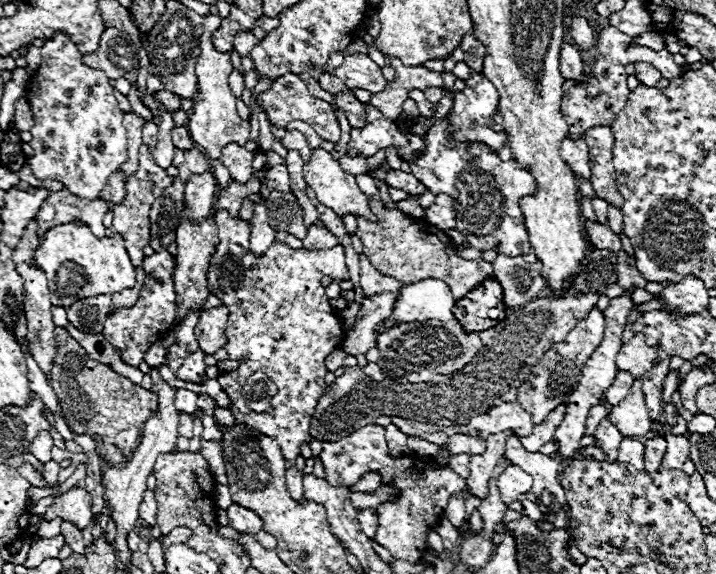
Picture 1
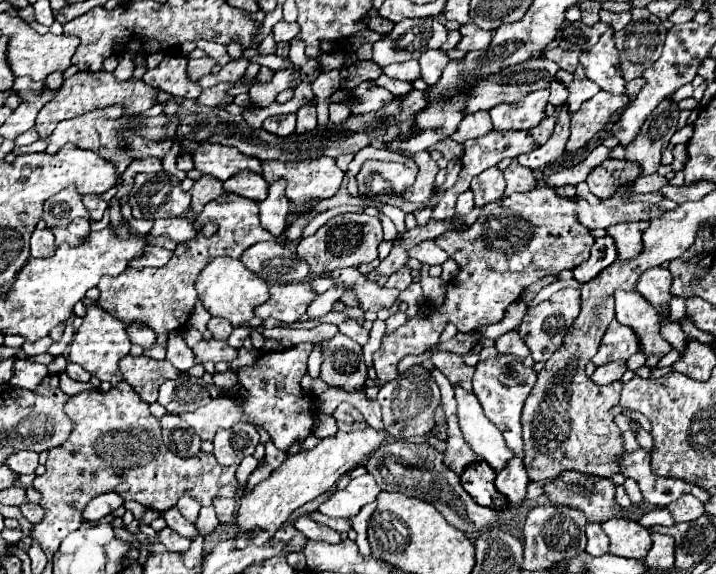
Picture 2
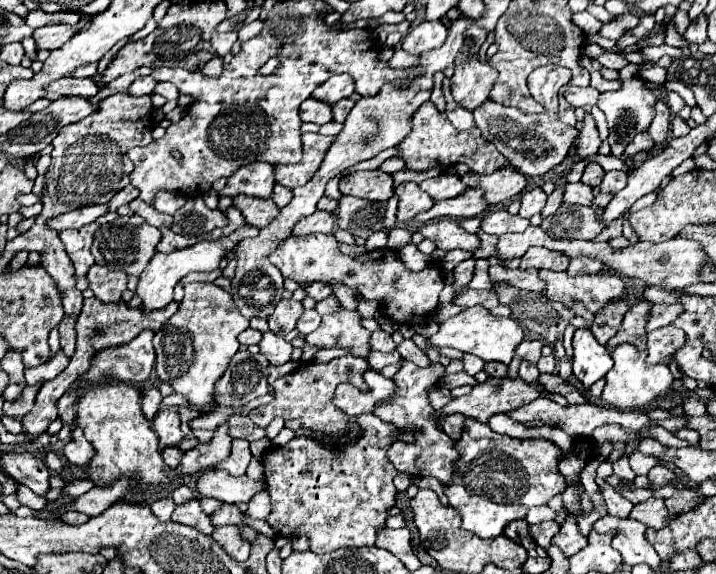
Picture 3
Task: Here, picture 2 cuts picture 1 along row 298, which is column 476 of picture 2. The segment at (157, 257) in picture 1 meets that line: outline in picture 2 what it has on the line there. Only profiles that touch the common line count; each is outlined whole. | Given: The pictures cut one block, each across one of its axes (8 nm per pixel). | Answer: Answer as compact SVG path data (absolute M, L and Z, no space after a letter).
M550 116L550 118L544 118L538 126L534 126L532 130L526 130L526 132L498 132L498 130L490 130L486 136L480 136L480 138L474 138L474 140L466 140L464 142L464 156L460 158L460 164L462 164L462 170L460 170L460 176L456 180L456 184L452 188L448 188L444 194L442 194L442 200L440 204L434 208L434 218L448 218L448 216L454 216L456 210L456 198L458 194L466 192L470 188L470 182L474 176L478 176L480 172L484 172L486 168L492 168L496 166L500 160L504 158L516 158L520 154L526 154L530 150L536 150L540 148L550 132L554 130L554 122L556 122L556 116Z

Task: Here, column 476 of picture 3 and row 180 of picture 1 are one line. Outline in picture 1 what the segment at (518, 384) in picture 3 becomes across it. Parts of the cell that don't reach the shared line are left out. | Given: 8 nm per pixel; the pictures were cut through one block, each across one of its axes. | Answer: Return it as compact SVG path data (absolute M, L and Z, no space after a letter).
M394 170L386 176L386 184L390 188L398 188L398 190L404 190L412 196L418 196L426 190L426 186L412 174L412 172L400 172L400 170Z

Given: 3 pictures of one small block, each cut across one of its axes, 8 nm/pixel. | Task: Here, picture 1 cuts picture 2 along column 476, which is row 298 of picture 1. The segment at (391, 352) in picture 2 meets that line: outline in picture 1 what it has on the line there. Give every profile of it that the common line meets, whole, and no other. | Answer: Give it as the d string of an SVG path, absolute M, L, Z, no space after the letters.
M218 210L214 212L214 224L220 242L210 258L206 280L210 294L218 296L222 304L228 306L228 342L224 348L228 359L238 360L240 364L236 370L224 372L216 380L220 386L242 390L244 380L252 372L262 370L278 386L278 394L272 398L266 414L248 410L244 400L232 400L230 412L236 422L244 422L252 426L252 430L274 438L282 450L286 468L292 468L300 454L300 444L310 440L310 416L314 414L316 402L328 388L324 382L324 360L344 340L342 322L320 284L322 276L350 280L344 248L294 250L284 242L276 242L266 254L256 256L250 252L248 220Z

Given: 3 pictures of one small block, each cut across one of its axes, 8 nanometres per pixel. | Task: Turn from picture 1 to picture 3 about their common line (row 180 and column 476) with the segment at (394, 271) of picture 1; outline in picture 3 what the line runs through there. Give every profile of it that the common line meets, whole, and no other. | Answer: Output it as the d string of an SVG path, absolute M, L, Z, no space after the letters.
M466 354L462 362L464 362L464 372L468 376L476 376L480 370L484 370L484 364L486 364L486 362L478 360L478 356L472 356L472 354Z

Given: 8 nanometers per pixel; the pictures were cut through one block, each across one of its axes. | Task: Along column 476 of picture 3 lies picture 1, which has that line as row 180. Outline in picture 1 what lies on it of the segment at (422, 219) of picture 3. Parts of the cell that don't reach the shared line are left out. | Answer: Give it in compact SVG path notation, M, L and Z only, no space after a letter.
M212 172L194 174L186 182L186 190L184 190L184 210L182 210L184 218L200 222L206 216L210 216L216 190L218 190L218 182L212 176Z

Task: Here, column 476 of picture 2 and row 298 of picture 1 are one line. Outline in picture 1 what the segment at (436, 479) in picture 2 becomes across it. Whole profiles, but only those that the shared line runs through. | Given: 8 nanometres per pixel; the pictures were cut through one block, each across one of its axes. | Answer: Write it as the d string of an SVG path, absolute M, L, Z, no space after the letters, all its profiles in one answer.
M498 254L494 264L494 276L502 284L504 290L504 304L506 308L514 310L520 306L526 306L530 300L538 298L544 292L544 276L542 276L542 264L528 264L522 256L510 258L504 254Z

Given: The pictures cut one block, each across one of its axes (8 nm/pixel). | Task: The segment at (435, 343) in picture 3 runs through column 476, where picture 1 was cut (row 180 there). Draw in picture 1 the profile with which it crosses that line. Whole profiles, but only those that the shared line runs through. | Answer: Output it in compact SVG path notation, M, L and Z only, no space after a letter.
M314 148L312 150L312 156L306 162L306 166L304 166L304 178L306 178L306 184L316 192L316 198L324 206L332 208L338 216L354 214L354 216L364 216L368 220L376 220L376 216L370 212L368 198L360 192L360 188L358 188L358 184L354 180L356 176L344 172L342 166L340 166L340 162L330 152L326 152L324 148Z

